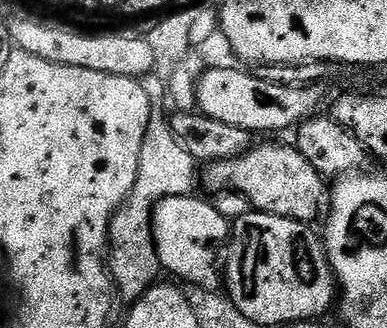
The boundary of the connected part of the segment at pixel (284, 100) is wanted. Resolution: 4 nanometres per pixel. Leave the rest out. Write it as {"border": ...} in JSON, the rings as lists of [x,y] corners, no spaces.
{"border":[[[209,67],[204,72],[196,85],[199,111],[210,118],[218,118],[218,122],[227,122],[229,126],[238,126],[238,130],[253,134],[280,132],[283,128],[292,130],[308,117],[317,115],[319,108],[316,107],[320,104],[319,87],[266,82],[251,71],[240,68]]]}

